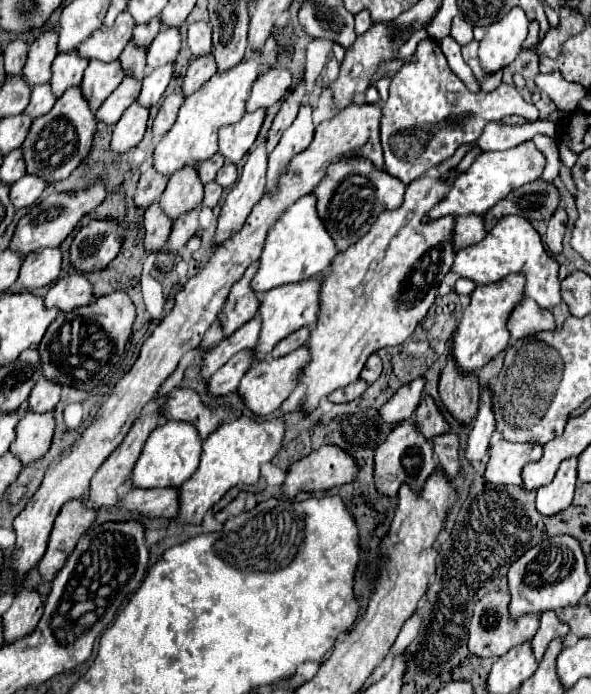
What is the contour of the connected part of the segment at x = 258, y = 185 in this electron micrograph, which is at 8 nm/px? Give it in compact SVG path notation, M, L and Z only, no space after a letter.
M263 142L249 154L247 164L243 166L243 172L241 172L239 184L235 184L233 190L227 194L225 206L219 216L217 234L215 234L217 244L225 242L233 232L237 232L245 224L251 208L265 194L267 162L269 162L269 152Z

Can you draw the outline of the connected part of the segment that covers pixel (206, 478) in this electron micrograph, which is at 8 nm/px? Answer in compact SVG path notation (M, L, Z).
M241 416L231 422L221 424L215 434L203 440L203 454L201 454L201 464L197 472L181 486L181 512L179 512L179 522L183 524L201 524L203 516L207 510L223 498L225 492L229 492L237 484L257 484L261 476L261 464L271 462L285 438L285 422L281 418L257 422L253 418Z

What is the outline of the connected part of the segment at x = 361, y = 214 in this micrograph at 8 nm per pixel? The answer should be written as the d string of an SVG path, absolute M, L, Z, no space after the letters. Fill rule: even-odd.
M351 156L333 162L327 170L327 176L313 192L317 194L317 212L323 224L335 240L337 250L345 252L345 248L349 248L355 240L369 232L369 228L383 210L399 208L403 204L405 188L407 186L399 178L375 168L371 160L363 156Z

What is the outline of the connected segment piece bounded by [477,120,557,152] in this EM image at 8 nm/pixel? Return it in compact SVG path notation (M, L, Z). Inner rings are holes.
M493 122L499 128L487 128L483 130L483 136L477 140L477 146L487 152L487 150L507 150L515 144L521 144L525 140L531 140L537 132L543 132L551 138L557 138L557 128L553 122L531 122L531 124L523 124L523 126L505 126L501 122Z

